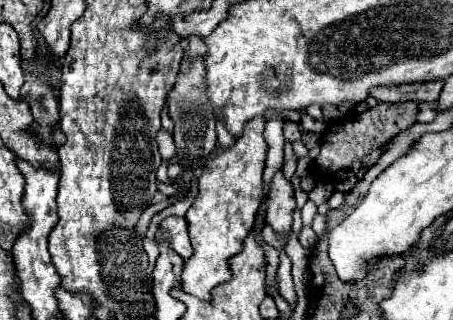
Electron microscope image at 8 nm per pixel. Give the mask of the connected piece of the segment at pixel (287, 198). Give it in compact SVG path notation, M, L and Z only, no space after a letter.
M277 172L273 176L265 204L267 204L265 212L267 224L273 226L275 232L287 236L291 232L291 212L295 208L295 198L293 198L293 186L283 176L283 172Z

